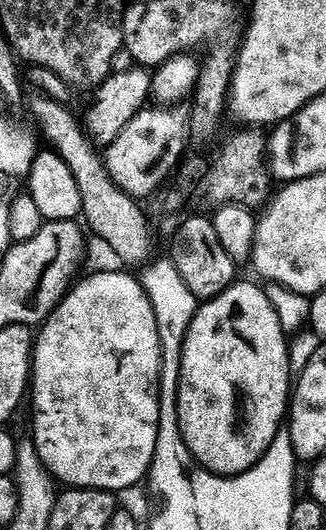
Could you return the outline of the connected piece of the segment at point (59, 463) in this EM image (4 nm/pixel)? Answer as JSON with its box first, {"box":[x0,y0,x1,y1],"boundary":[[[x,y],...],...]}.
{"box":[33,272,161,494],"boundary":[[[99,272],[79,285],[72,287],[54,311],[47,316],[37,341],[33,346],[33,396],[35,392],[35,432],[33,439],[37,445],[43,467],[60,485],[71,488],[96,488],[102,492],[122,494],[134,484],[144,483],[151,471],[153,454],[157,450],[157,430],[159,429],[159,371],[161,370],[161,346],[157,334],[157,318],[153,306],[145,294],[142,283],[123,272]]]}

